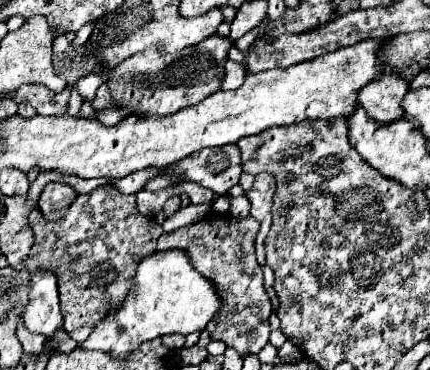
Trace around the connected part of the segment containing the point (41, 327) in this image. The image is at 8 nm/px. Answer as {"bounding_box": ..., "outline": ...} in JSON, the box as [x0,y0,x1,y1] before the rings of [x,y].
{"bounding_box":[23,270,63,338],"outline":[[[37,270],[31,274],[31,292],[29,306],[23,316],[25,328],[35,334],[51,338],[53,332],[63,328],[63,316],[59,310],[57,278],[53,272]]]}

